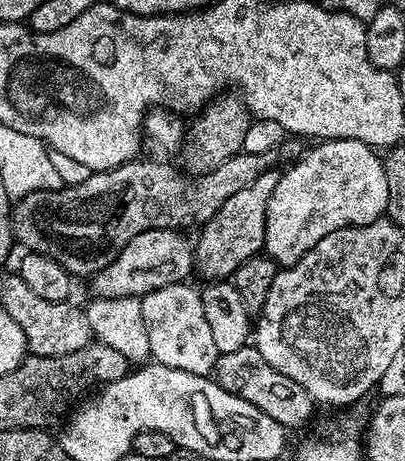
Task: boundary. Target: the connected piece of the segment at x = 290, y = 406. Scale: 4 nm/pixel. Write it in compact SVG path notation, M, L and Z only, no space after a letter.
M250 343L240 347L240 351L221 354L217 365L214 366L213 376L218 385L224 387L224 391L232 391L232 395L242 397L248 403L260 407L264 415L272 415L276 423L285 425L290 431L308 424L316 408L314 397L308 395L308 391L304 391L304 387L300 387L296 379L288 379L288 375L280 375L280 371L269 365L260 355L260 351Z

